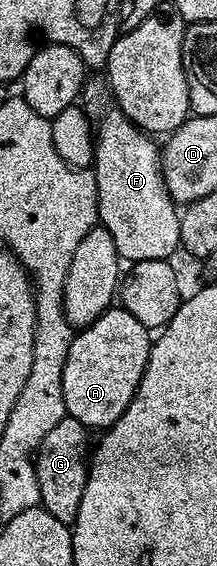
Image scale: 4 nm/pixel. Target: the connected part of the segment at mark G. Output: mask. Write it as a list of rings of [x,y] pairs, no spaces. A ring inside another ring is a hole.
[[[65,414],[62,421],[54,425],[39,443],[33,460],[41,506],[52,517],[69,525],[76,522],[78,505],[81,504],[85,482],[88,480],[88,435],[87,427],[74,416]]]

